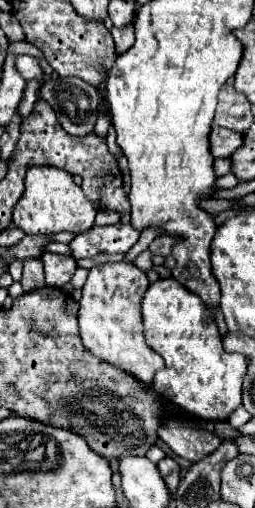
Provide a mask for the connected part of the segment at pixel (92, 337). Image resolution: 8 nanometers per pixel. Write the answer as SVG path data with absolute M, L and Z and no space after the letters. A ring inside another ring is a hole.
M108 262L102 266L94 266L82 288L80 310L78 310L80 336L86 350L90 350L100 360L116 366L118 370L132 374L142 384L150 384L154 374L164 368L164 360L146 346L142 334L144 328L142 328L140 302L148 286L150 282L146 274L134 264Z

